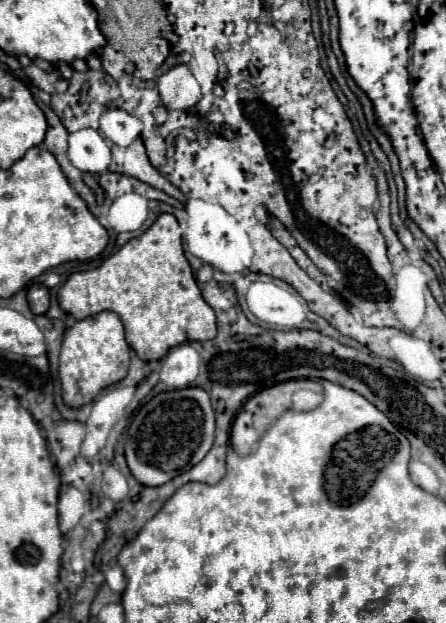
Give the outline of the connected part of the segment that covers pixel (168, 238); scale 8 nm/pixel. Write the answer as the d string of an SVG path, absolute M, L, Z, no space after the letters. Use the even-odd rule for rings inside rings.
M169 213L159 215L159 219L139 237L127 241L115 255L103 261L101 267L91 271L73 273L65 285L59 289L59 305L63 311L71 313L75 319L85 319L89 315L101 311L113 311L121 317L125 325L127 343L143 361L161 359L171 347L181 345L185 341L207 341L217 335L215 311L205 303L193 271L185 259L183 243L181 243L181 227L177 219Z

